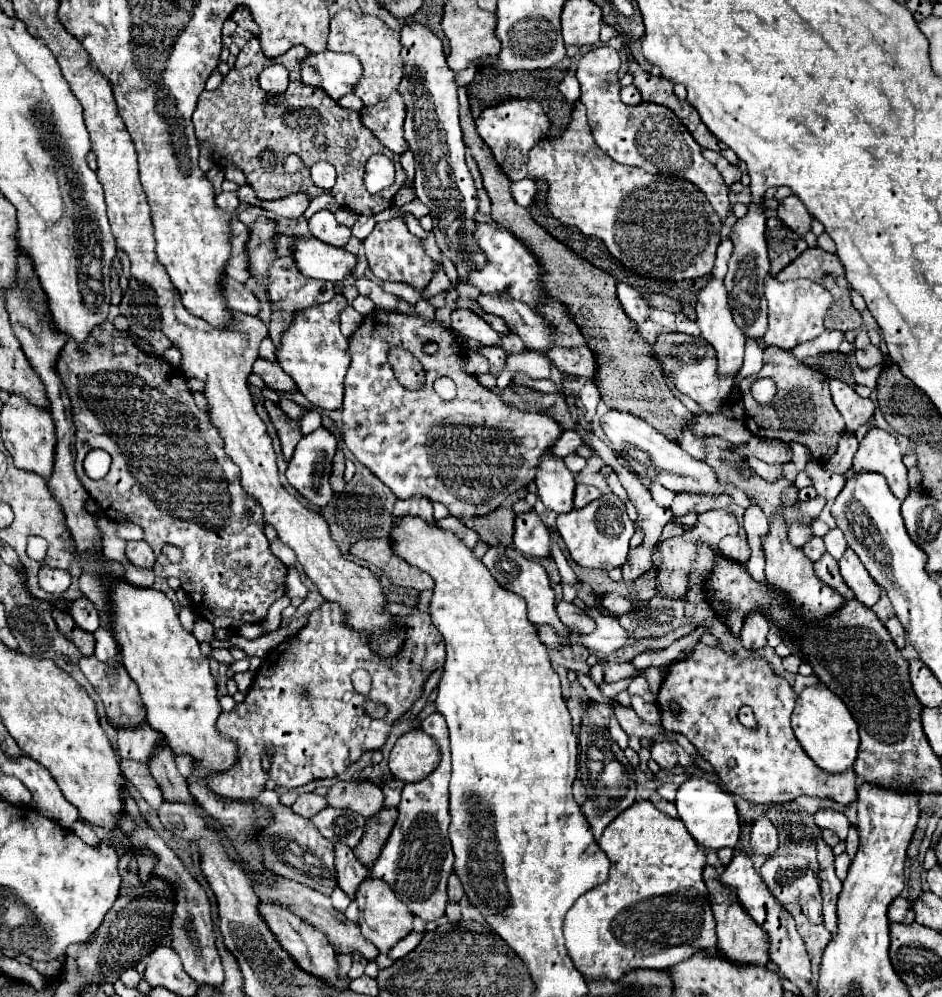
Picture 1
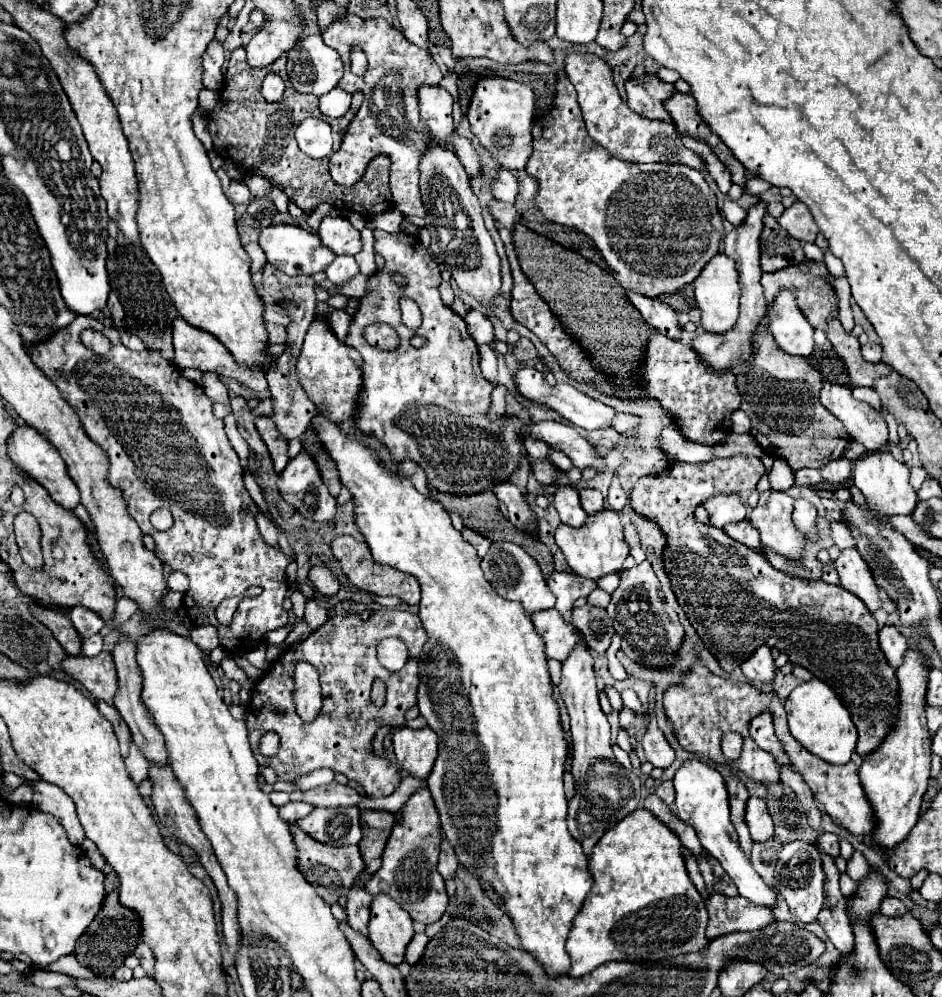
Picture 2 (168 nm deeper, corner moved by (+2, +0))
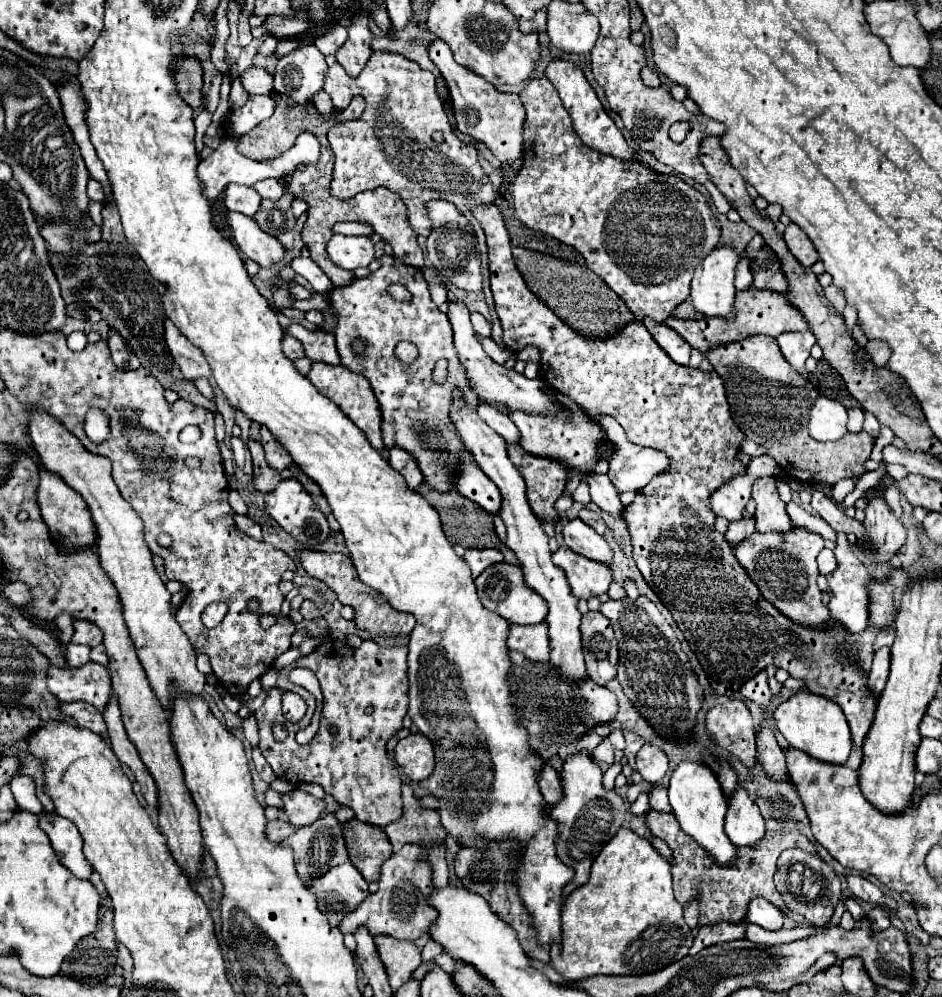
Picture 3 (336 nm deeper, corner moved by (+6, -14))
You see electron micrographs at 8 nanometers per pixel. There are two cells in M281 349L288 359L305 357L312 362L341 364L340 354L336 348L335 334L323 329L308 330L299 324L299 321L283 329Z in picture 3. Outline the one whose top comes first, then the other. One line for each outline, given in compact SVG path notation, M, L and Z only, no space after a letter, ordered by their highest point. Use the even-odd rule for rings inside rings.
M295 321L283 329L283 336L288 335L297 339L304 350L305 358L310 361L329 363L329 365L341 364L335 334L323 329L308 330L302 327L299 321Z
M291 335L283 336L281 340L281 349L283 349L284 355L288 359L298 359L299 357L305 357L304 350L297 339L291 337Z

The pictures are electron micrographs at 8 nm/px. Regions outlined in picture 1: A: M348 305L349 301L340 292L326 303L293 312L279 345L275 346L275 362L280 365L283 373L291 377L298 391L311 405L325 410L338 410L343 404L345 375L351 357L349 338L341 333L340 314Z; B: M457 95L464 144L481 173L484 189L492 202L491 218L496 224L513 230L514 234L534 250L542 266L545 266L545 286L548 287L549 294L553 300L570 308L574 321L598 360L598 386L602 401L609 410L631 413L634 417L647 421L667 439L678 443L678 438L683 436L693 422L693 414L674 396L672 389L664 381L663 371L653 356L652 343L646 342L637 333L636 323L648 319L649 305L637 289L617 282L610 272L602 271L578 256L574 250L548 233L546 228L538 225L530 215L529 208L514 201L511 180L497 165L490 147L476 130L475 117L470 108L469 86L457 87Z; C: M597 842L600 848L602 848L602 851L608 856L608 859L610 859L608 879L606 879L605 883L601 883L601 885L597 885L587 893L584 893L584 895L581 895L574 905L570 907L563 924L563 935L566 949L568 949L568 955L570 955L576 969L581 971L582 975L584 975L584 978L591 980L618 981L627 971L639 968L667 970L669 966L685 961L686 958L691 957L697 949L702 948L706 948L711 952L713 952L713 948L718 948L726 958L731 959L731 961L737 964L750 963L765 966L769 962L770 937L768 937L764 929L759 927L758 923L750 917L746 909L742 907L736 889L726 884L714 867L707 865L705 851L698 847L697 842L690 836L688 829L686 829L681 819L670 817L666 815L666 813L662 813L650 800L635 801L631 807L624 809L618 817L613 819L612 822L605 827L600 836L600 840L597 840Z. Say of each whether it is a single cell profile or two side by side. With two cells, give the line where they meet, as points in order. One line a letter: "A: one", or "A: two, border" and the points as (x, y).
A: one
B: two, border (617, 282), (617, 301), (621, 305), (622, 310), (636, 322)
C: two, border (707, 866), (703, 869), (702, 878), (708, 892), (708, 902), (714, 919), (716, 947)

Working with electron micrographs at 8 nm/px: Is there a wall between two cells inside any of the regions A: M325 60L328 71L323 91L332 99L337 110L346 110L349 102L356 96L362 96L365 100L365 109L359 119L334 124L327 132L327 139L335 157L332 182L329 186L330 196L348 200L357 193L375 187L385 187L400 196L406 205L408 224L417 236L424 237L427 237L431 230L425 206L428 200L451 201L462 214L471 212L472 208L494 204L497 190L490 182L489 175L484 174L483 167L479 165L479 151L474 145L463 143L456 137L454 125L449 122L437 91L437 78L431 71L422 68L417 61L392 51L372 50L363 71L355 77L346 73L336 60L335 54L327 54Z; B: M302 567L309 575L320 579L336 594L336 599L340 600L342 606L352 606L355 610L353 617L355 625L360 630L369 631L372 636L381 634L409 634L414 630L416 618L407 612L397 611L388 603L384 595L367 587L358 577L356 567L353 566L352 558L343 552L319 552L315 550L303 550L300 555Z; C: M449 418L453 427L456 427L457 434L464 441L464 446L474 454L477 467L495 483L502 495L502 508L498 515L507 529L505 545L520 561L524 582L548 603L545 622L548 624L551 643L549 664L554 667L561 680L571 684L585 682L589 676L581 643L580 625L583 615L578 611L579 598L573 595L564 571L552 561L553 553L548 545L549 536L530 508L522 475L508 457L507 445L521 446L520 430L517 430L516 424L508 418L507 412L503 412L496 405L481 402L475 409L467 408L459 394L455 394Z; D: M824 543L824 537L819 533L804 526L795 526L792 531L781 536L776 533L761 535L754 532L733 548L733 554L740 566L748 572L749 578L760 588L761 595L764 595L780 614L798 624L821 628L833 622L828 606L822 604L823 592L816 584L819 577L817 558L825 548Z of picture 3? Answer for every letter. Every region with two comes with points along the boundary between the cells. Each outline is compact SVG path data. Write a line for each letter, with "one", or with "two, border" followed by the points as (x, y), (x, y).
A: one
B: one
C: two, border (475, 409), (476, 413), (507, 444)
D: one

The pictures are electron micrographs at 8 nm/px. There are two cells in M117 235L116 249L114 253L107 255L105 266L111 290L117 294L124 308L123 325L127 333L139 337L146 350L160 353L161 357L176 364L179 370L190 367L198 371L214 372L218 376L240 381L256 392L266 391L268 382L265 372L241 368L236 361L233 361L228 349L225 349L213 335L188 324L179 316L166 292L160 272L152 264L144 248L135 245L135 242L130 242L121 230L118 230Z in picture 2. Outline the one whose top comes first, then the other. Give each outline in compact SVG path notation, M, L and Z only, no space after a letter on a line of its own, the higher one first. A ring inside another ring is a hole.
M118 230L117 235L116 249L114 253L107 255L105 266L111 290L117 294L124 308L123 325L127 333L142 340L146 350L160 353L161 357L173 363L175 351L172 331L173 322L178 314L166 292L161 274L148 258L144 248L135 245L135 242L130 242L121 230Z
M176 316L173 322L173 347L175 351L174 364L177 365L179 370L186 369L197 369L203 372L214 372L218 376L224 376L231 378L240 383L247 385L254 391L266 391L268 389L268 382L266 380L265 372L261 371L250 371L247 368L241 368L240 365L233 361L231 353L228 349L224 348L224 345L220 344L213 335L204 332L204 330L197 329L196 327L188 324L183 317Z

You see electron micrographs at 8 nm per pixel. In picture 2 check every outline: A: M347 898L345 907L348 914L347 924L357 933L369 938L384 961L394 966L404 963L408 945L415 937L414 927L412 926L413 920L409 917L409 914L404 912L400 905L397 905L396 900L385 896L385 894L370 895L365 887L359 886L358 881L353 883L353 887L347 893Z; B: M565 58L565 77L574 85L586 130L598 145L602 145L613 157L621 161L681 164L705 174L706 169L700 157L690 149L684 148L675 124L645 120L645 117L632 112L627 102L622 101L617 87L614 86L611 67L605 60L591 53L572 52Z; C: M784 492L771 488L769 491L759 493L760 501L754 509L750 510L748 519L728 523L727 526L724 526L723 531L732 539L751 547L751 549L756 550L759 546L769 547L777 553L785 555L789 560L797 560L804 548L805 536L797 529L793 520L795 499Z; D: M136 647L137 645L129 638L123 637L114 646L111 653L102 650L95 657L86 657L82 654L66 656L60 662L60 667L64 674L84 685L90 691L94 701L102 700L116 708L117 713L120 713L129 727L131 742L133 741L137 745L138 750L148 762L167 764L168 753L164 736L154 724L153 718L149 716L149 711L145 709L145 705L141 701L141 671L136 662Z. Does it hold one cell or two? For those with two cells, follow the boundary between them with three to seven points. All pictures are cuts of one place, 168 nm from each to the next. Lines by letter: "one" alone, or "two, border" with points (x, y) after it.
A: two, border (373, 896), (370, 903), (367, 925), (369, 937)
B: one
C: two, border (748, 519), (758, 532), (761, 545)
D: two, border (111, 653), (116, 669), (117, 684), (117, 689), (112, 699), (113, 704)

